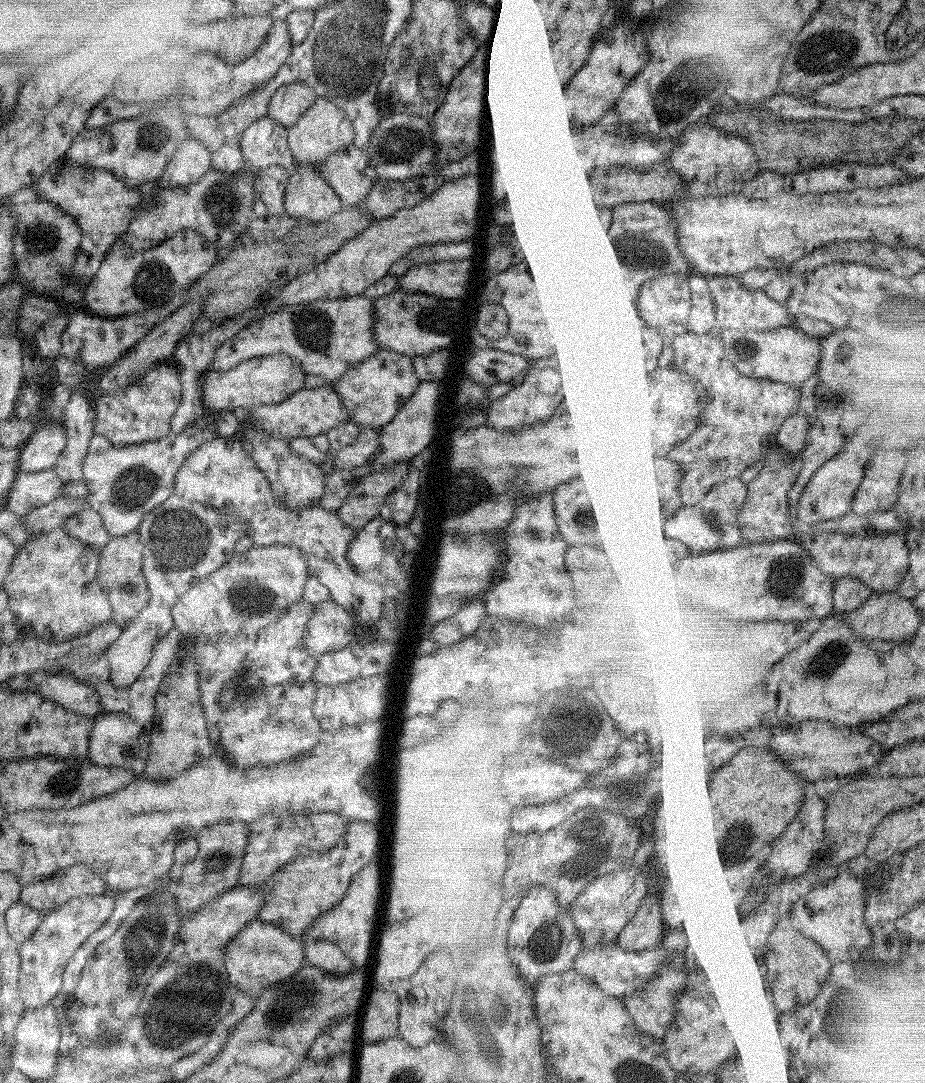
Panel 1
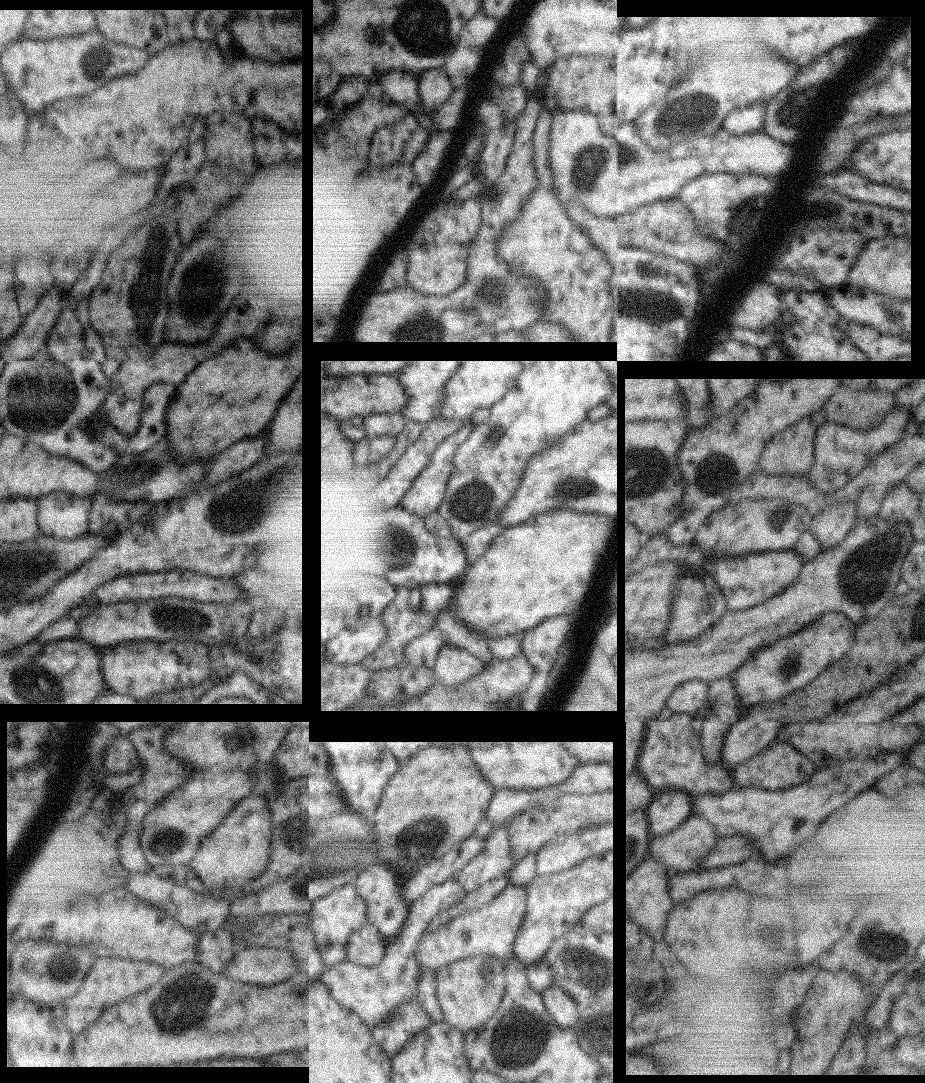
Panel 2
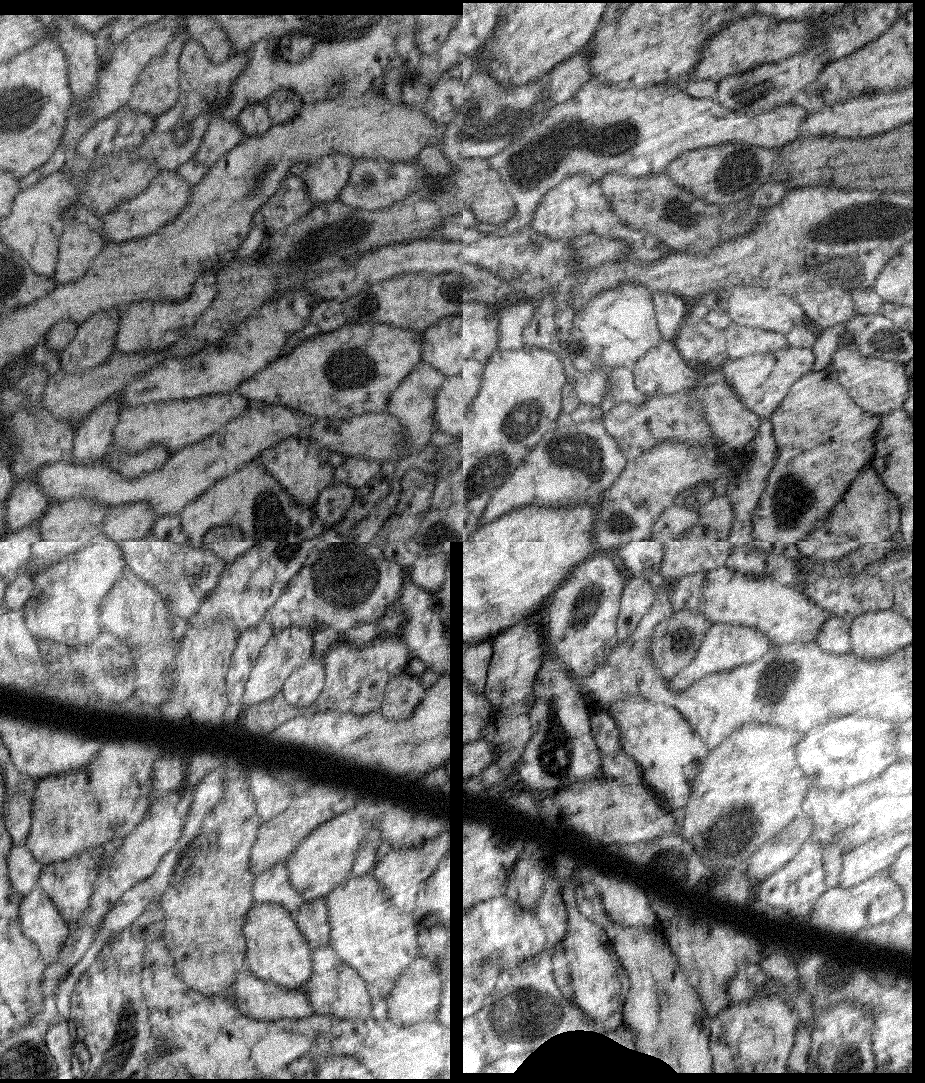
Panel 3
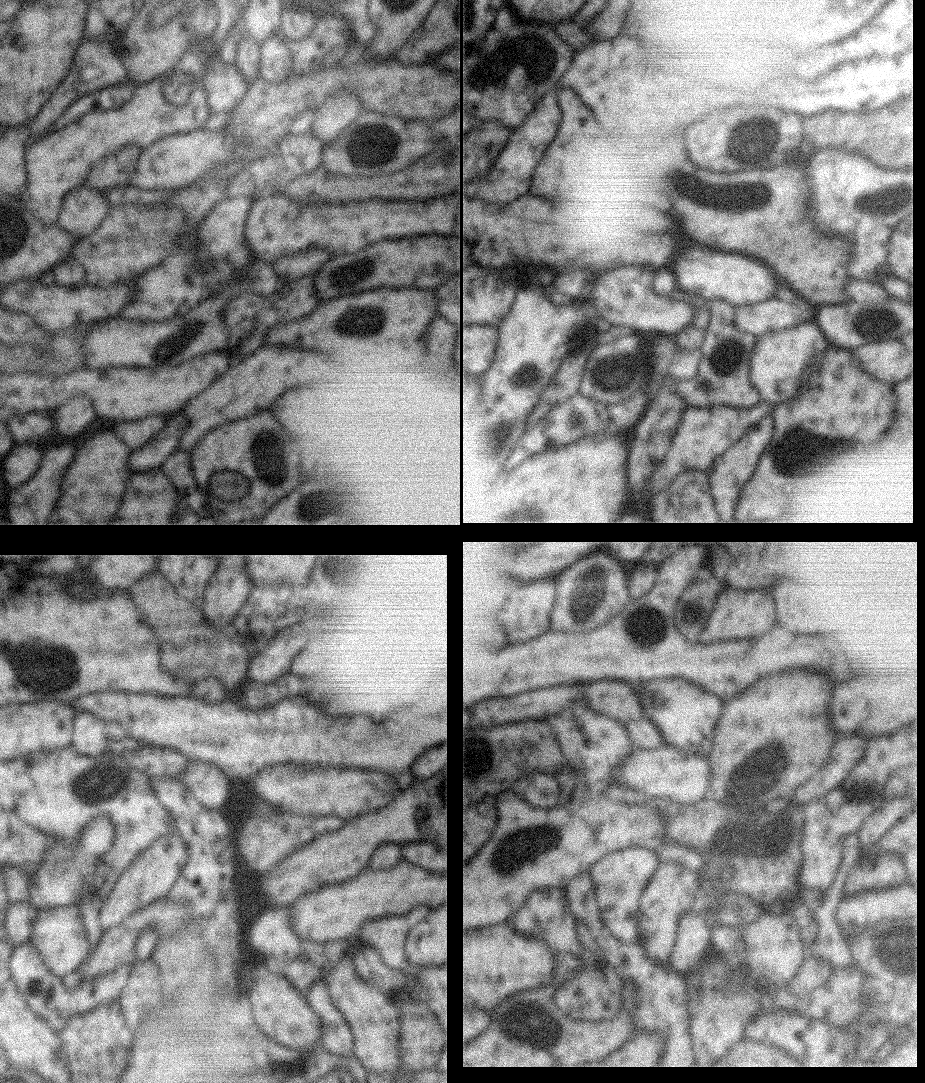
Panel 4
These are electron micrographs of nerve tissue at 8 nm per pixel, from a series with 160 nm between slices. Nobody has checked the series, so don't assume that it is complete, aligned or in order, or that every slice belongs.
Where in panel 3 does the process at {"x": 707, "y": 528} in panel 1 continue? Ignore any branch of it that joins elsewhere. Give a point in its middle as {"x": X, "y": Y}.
{"x": 642, "y": 555}

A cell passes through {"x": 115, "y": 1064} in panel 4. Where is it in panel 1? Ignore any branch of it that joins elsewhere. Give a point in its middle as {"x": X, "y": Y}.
{"x": 112, "y": 981}

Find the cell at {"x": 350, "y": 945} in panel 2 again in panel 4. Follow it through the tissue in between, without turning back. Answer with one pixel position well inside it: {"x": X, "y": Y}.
{"x": 693, "y": 940}

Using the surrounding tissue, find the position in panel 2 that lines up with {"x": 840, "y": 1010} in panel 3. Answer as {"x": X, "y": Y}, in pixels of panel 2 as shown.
{"x": 521, "y": 1072}

